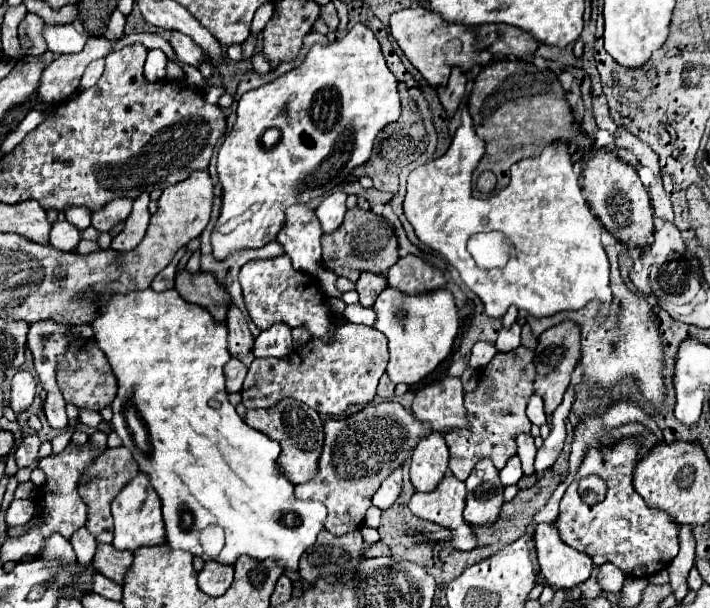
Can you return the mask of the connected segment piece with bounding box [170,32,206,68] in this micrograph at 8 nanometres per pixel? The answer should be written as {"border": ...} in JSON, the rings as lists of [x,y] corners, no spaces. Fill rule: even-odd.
{"border":[[[170,32],[170,34],[172,34],[170,44],[172,44],[172,48],[178,54],[178,58],[184,64],[190,64],[190,66],[196,66],[198,68],[200,64],[206,62],[204,60],[204,52],[200,52],[200,46],[192,38],[188,38],[186,34],[180,34],[180,32]]]}

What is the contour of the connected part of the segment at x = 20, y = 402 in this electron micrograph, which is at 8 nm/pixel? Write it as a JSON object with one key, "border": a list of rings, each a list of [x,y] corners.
{"border":[[[20,370],[12,380],[12,394],[10,394],[10,408],[16,414],[22,414],[30,408],[36,392],[36,380],[30,372]]]}

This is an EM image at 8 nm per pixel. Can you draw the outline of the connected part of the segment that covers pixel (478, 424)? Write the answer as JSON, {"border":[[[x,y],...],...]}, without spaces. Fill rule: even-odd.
{"border":[[[520,346],[512,352],[496,354],[494,360],[480,370],[478,388],[464,394],[464,406],[468,410],[468,424],[460,430],[444,432],[444,440],[450,448],[450,472],[458,480],[466,480],[472,468],[482,460],[490,458],[498,470],[502,470],[516,454],[516,436],[530,432],[532,422],[526,416],[526,404],[534,394],[534,352]]]}

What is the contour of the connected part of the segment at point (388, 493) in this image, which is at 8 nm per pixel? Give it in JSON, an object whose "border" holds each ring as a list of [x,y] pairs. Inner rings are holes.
{"border":[[[398,468],[390,474],[390,478],[386,478],[382,482],[378,492],[374,494],[374,506],[380,510],[390,508],[396,502],[396,498],[400,496],[400,492],[402,492],[402,470]]]}

